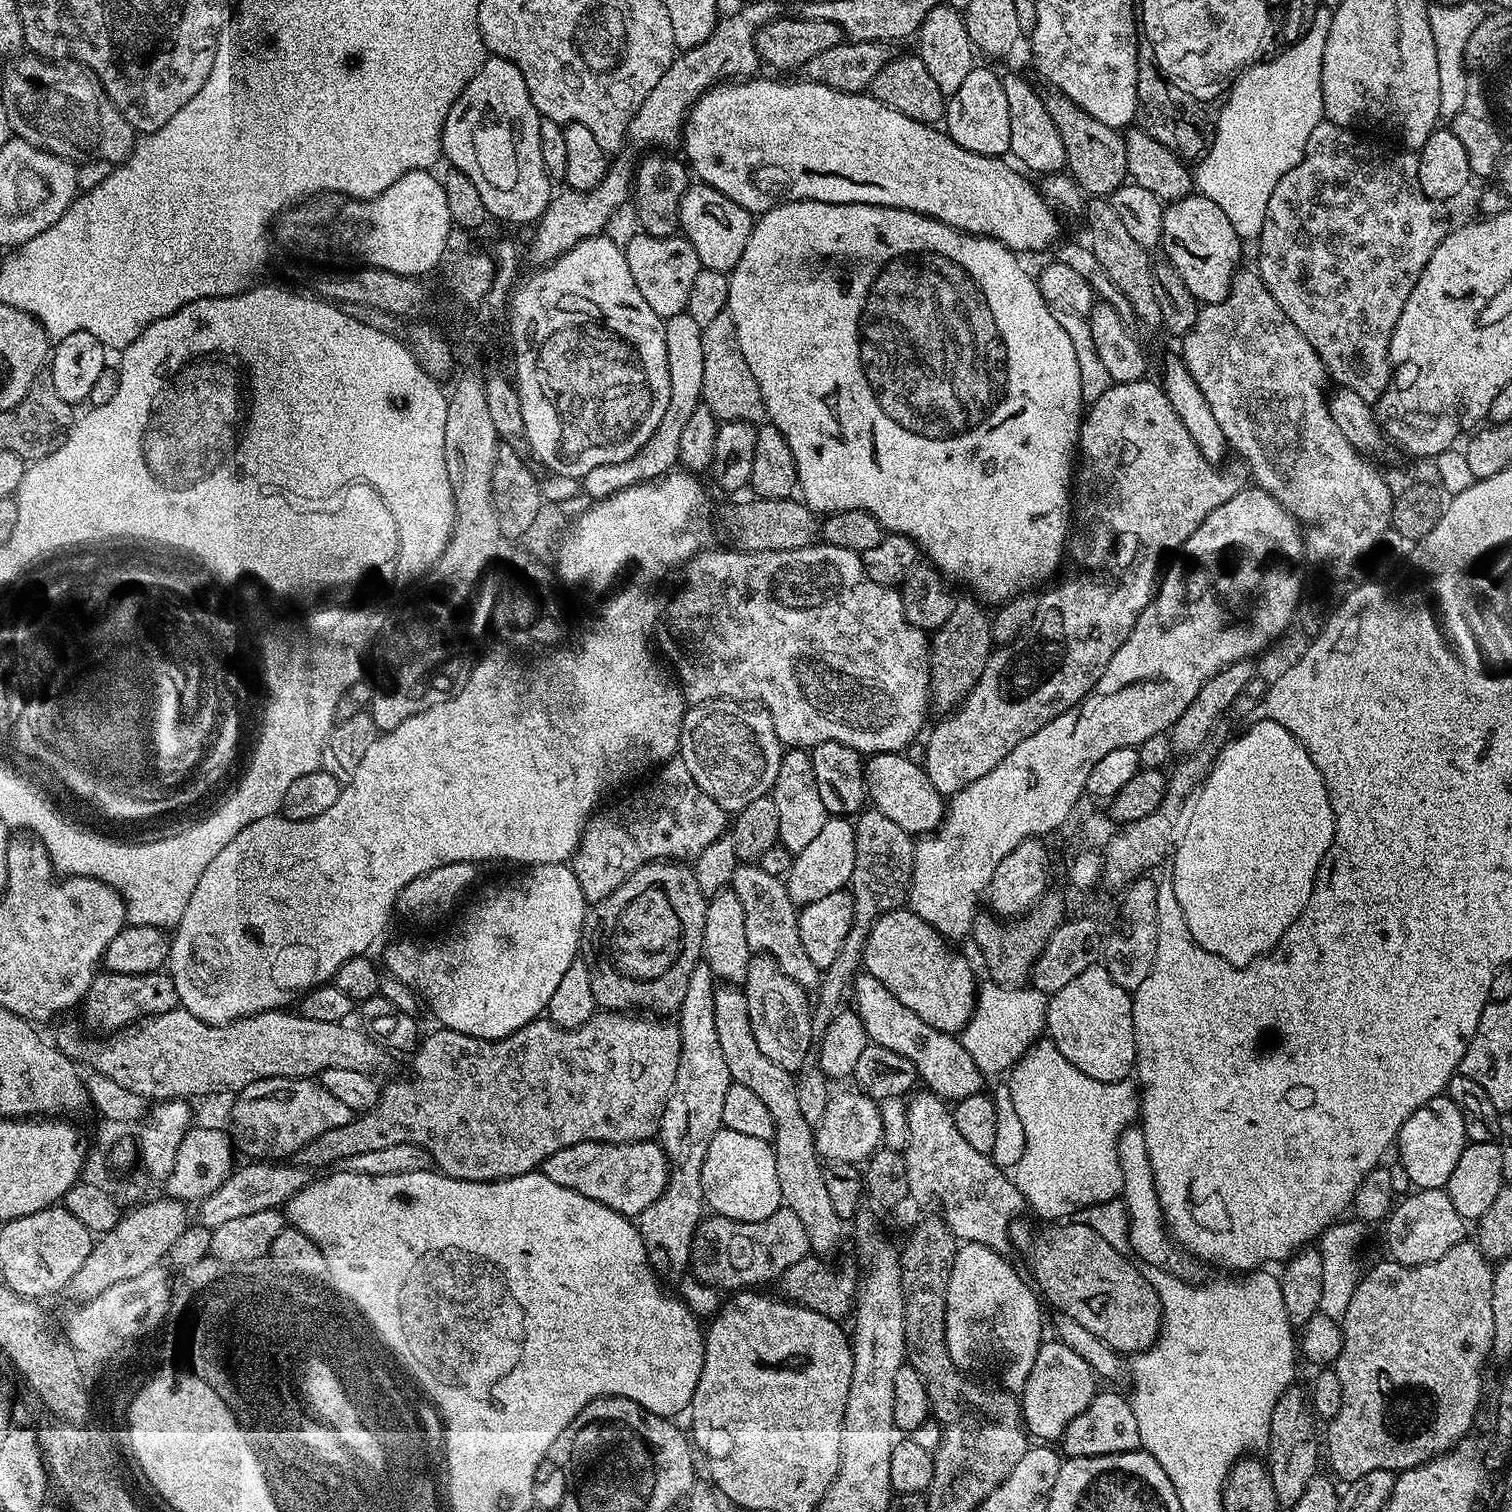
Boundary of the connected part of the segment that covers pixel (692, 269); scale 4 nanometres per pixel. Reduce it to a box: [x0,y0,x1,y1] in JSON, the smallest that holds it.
[623,234,701,318]

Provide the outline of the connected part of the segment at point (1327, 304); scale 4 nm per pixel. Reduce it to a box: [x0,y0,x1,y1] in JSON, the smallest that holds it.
[1258,118,1450,405]

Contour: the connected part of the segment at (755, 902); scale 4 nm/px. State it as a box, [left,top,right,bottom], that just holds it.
[730,862,822,990]

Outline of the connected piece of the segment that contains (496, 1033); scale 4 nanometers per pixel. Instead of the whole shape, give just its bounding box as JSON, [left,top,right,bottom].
[383,863,586,1040]

